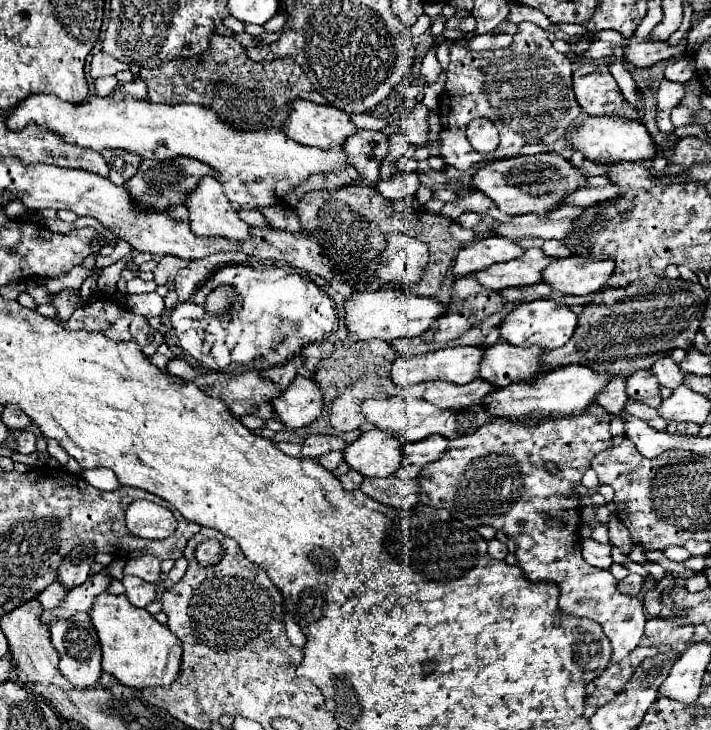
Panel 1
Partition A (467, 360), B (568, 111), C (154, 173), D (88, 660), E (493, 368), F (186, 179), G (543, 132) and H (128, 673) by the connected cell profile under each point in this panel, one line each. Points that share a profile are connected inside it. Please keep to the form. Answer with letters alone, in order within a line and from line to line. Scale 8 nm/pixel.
A
B G
C F
D
E
H

